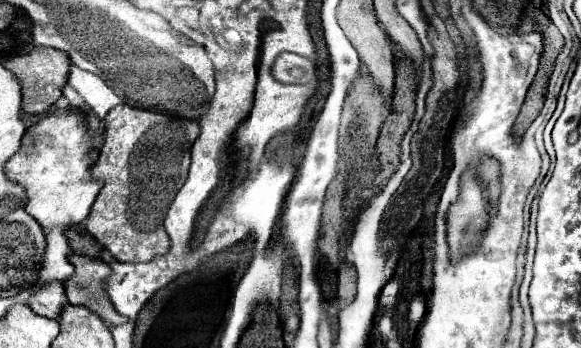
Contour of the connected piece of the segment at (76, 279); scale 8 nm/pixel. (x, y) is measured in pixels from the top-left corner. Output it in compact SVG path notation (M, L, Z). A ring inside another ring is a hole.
M72 255L70 261L76 267L76 273L66 281L66 297L68 297L68 301L72 305L84 305L84 307L88 307L90 311L94 311L100 319L104 319L112 327L126 323L128 319L122 317L114 309L114 305L112 305L112 301L110 301L110 297L108 297L108 293L104 289L104 283L106 283L106 279L110 275L110 265L106 265L100 259L92 259L92 257L84 257L84 255Z

